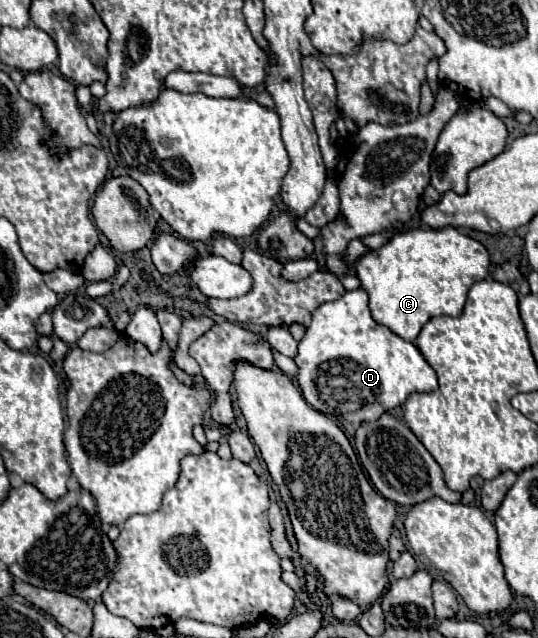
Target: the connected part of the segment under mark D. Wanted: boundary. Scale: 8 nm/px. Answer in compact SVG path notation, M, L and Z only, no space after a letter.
M356 288L346 292L342 298L334 302L324 302L312 314L312 324L308 326L304 338L298 344L298 354L294 358L298 362L298 384L302 394L306 392L308 404L330 418L346 418L352 424L378 420L384 412L404 404L404 400L412 392L430 392L438 388L438 378L434 368L426 362L424 354L418 350L414 342L408 342L394 334L390 328L378 324L368 306L368 292L364 288Z

